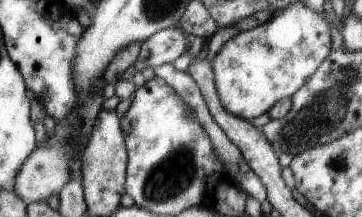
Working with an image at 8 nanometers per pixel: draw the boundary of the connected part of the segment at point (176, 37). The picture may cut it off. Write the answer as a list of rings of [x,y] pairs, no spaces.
[[[178,28],[160,30],[141,43],[141,48],[134,65],[141,71],[144,67],[158,67],[174,62],[190,48],[191,40],[183,36]]]

